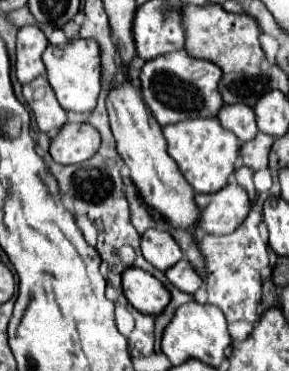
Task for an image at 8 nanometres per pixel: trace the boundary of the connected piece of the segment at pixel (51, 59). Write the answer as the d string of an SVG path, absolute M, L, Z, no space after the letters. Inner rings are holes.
M74 39L64 45L48 45L42 55L48 81L56 93L58 103L66 111L74 113L90 113L96 107L100 89L102 89L102 67L100 67L100 47L94 39ZM56 49L60 49L56 53Z

